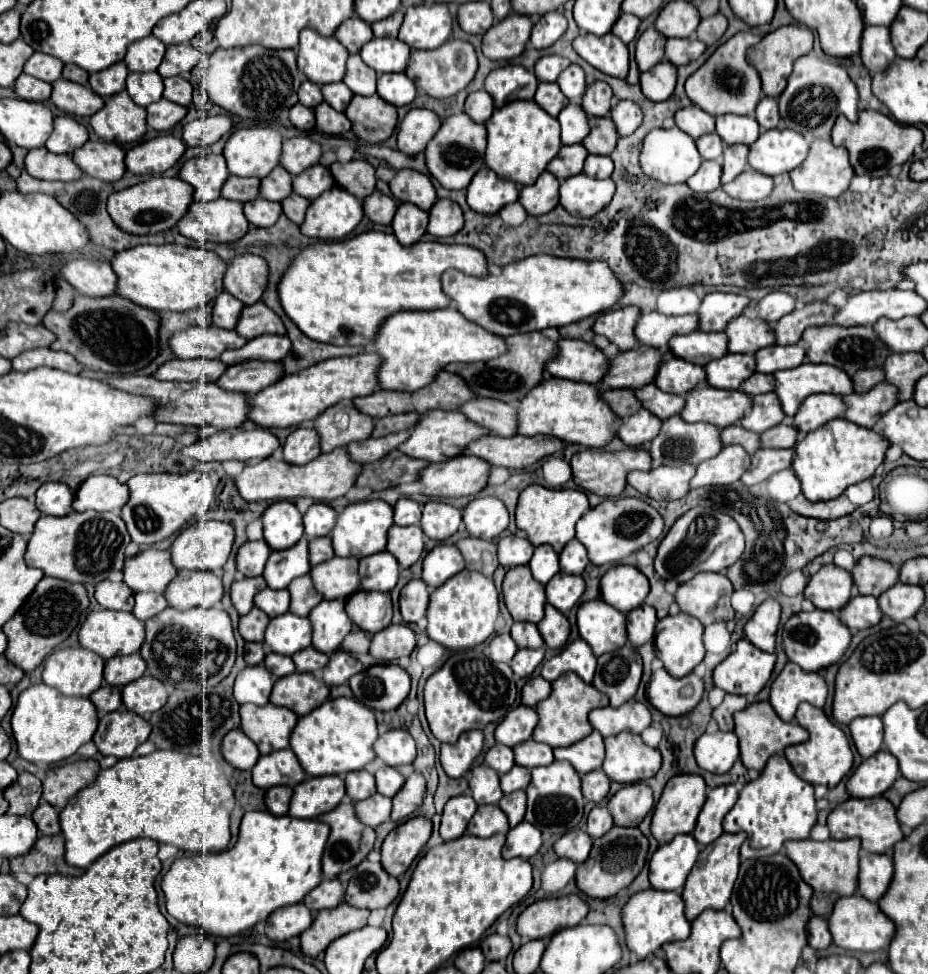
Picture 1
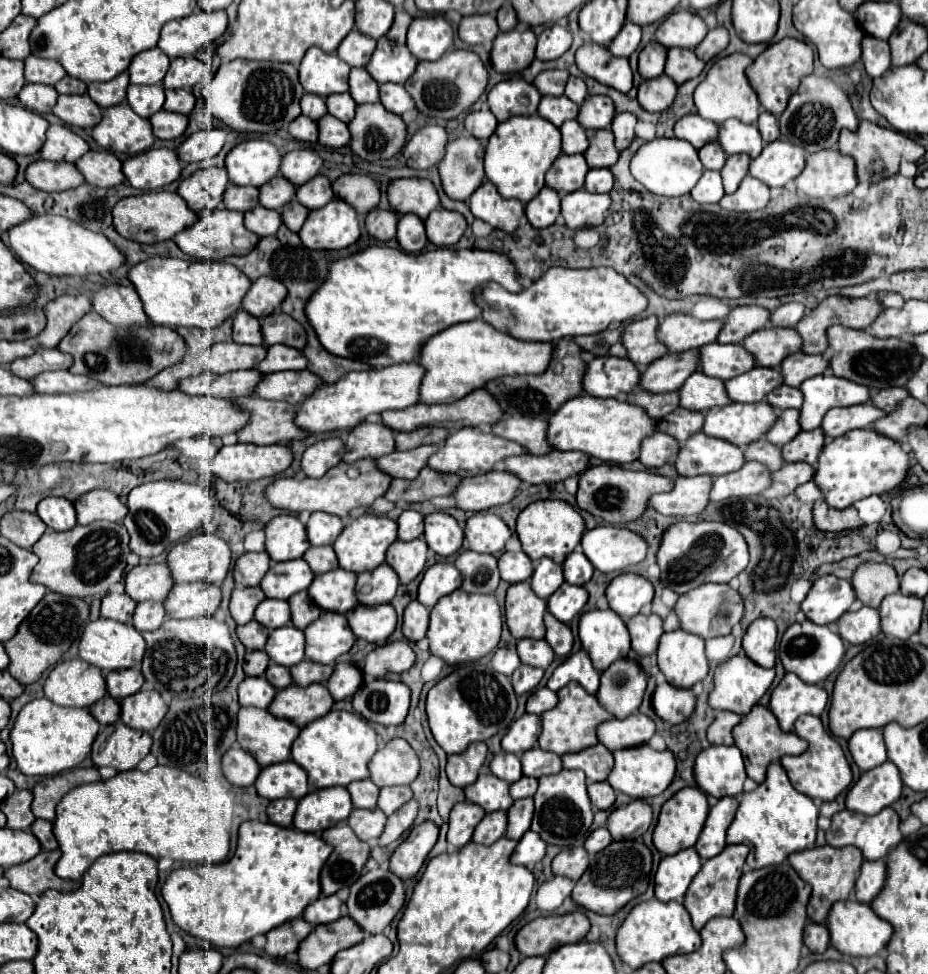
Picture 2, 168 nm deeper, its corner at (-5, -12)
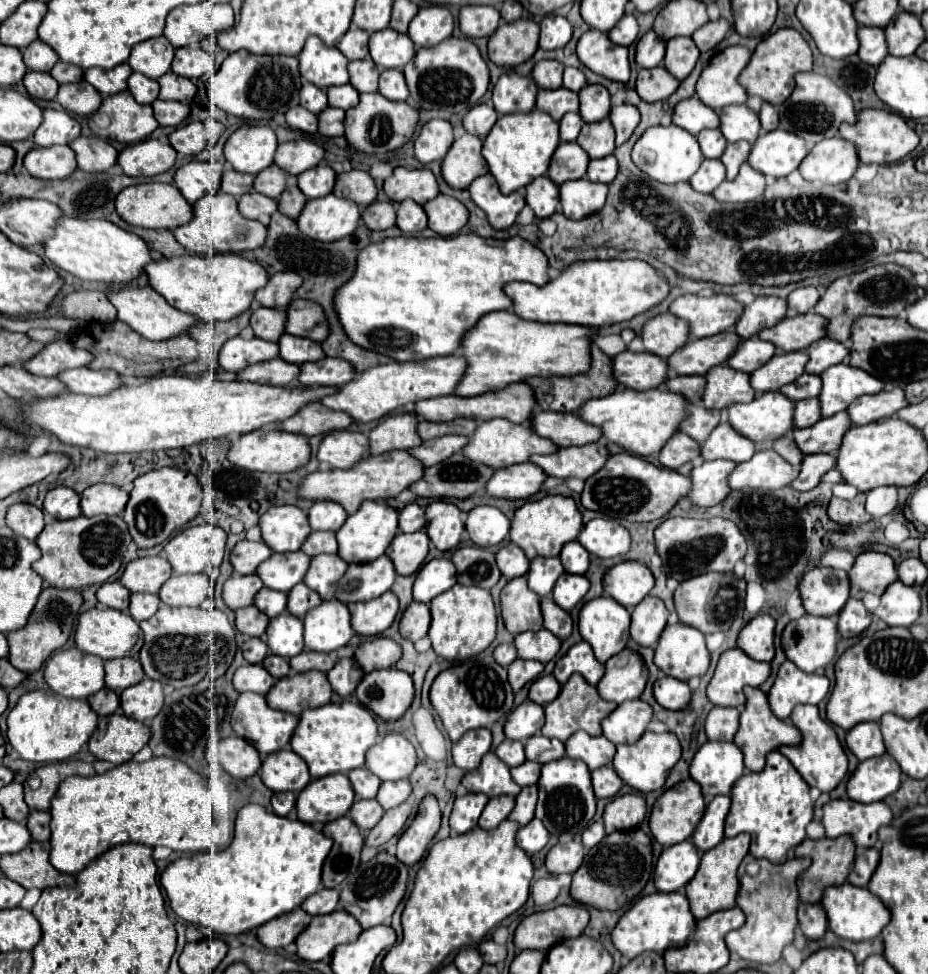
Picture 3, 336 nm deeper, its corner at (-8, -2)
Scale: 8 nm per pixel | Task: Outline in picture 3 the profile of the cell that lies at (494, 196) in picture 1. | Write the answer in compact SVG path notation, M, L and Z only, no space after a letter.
M484 174L484 176L476 178L468 190L472 194L474 204L484 210L490 226L496 230L510 228L514 224L518 212L526 206L524 196L520 192L514 192L508 196L502 194L498 190L498 184L492 174Z

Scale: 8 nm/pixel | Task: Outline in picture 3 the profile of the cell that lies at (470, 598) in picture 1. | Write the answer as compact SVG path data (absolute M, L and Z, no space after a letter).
M454 584L448 592L442 592L430 602L430 612L432 624L428 638L432 640L434 652L450 662L466 660L480 654L492 644L496 636L496 606L490 592L484 588Z

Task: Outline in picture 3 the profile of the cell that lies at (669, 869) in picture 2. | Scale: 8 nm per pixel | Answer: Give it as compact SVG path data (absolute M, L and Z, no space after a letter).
M690 840L664 848L654 870L656 890L678 892L694 878L698 864L700 864L700 852Z

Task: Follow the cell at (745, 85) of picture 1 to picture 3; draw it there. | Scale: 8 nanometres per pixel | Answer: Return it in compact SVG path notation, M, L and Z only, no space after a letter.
M728 46L718 52L696 82L698 98L716 112L730 104L744 104L748 94L738 84L738 74L746 68L750 56L752 52L744 46Z

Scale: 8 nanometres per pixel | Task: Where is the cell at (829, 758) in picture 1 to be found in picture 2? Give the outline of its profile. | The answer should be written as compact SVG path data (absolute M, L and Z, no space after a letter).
M799 716L799 720L795 722L795 734L801 736L803 740L807 740L809 748L801 756L783 756L781 758L781 766L787 770L791 784L795 786L795 790L807 794L809 798L835 800L853 782L853 772L845 758L843 748L823 728L821 718L817 718L817 716Z

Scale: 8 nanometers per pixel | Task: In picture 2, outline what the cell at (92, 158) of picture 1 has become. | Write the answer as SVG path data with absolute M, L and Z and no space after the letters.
M89 150L75 162L77 170L85 176L87 184L99 186L99 188L111 188L117 184L123 184L125 176L121 170L121 162L115 154L107 150Z

